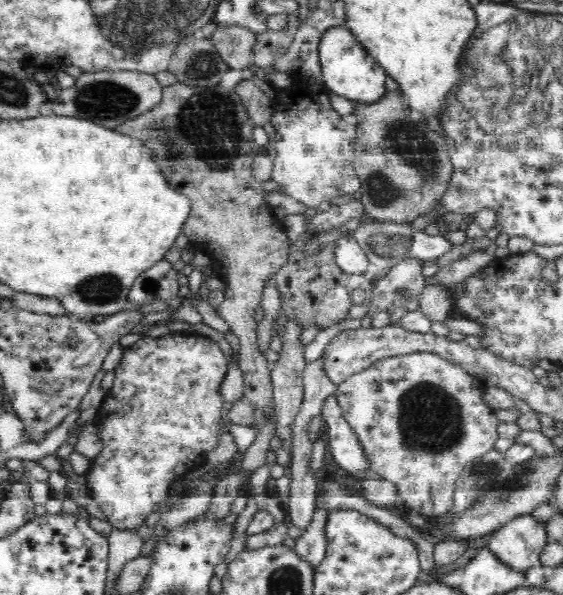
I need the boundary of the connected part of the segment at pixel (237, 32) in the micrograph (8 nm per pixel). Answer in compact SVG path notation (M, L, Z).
M232 25L232 27L220 27L214 31L211 37L212 44L222 60L231 69L245 70L253 62L253 49L256 45L257 34L251 29Z

